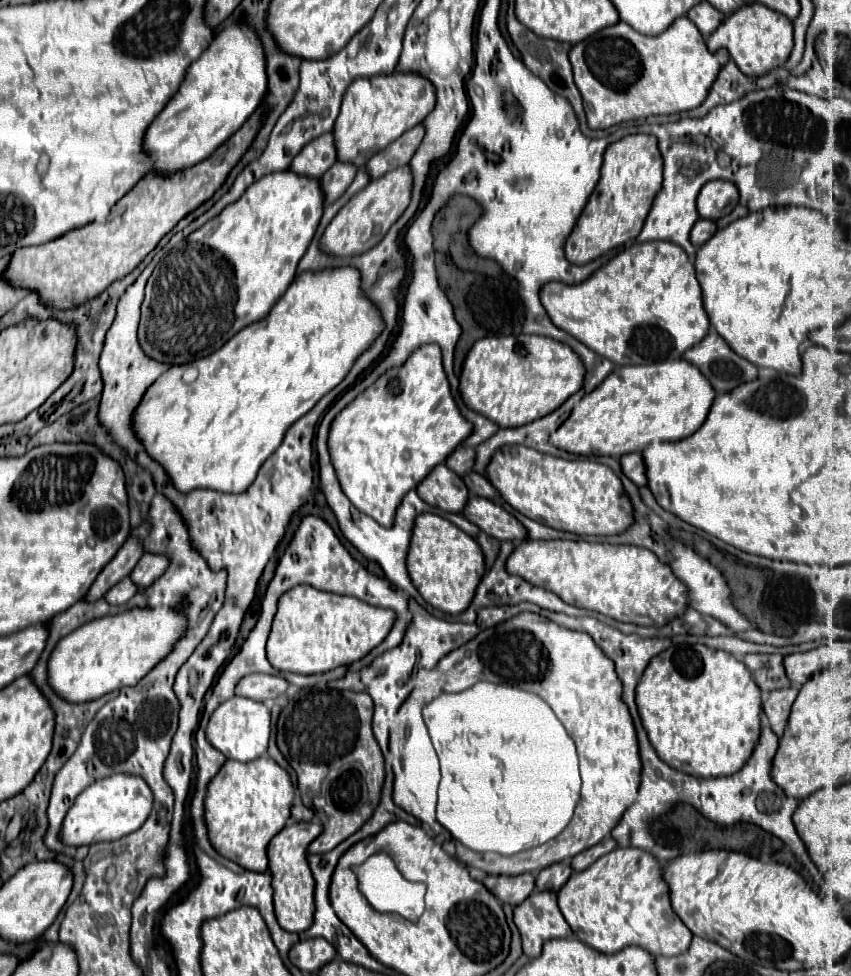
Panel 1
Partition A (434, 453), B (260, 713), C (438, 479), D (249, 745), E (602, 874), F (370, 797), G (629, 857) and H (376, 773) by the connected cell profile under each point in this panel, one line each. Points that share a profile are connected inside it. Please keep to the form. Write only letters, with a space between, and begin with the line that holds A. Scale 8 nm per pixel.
A
B D
C
E G
F H

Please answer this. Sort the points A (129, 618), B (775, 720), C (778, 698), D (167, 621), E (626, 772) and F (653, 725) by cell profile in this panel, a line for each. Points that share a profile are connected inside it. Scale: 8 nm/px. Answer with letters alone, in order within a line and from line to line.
A D
B C
E
F

